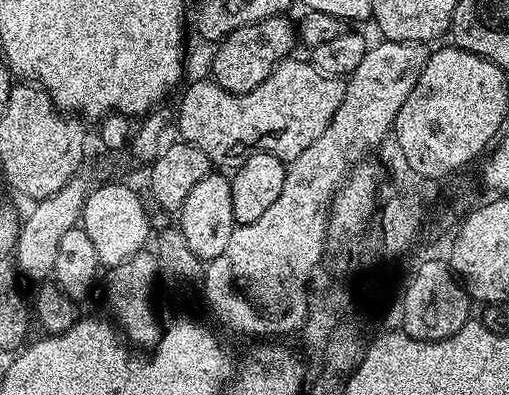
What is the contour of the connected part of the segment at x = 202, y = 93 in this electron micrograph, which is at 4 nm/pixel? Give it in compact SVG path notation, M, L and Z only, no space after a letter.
M296 60L281 61L254 91L245 93L226 91L211 79L194 82L185 91L176 115L179 140L198 147L213 166L228 171L255 153L269 153L285 162L302 155L334 119L334 111L344 98L344 87L337 78L319 73L311 60Z

